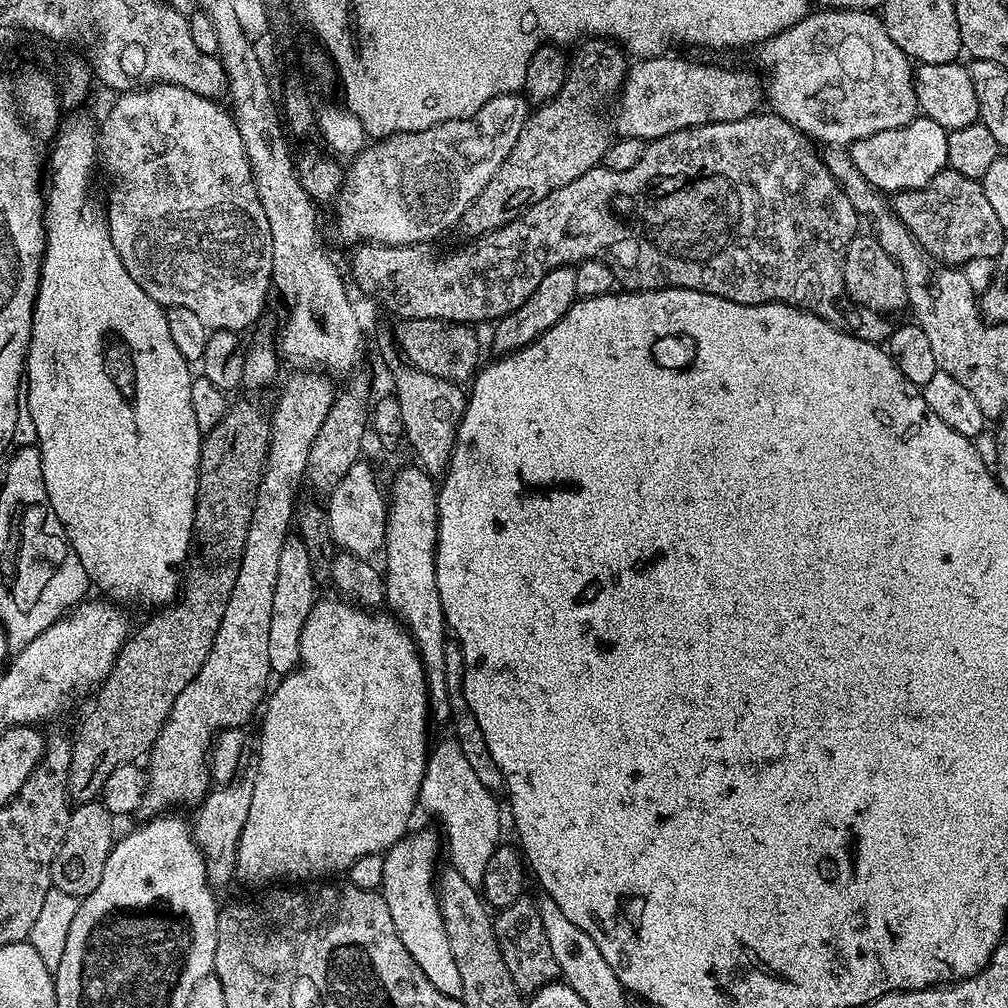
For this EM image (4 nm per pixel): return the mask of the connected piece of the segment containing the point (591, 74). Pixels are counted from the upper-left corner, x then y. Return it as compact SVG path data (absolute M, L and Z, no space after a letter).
M589 38L576 50L568 60L568 73L562 82L562 90L558 90L558 94L550 102L539 105L524 121L518 134L518 142L514 142L514 150L506 154L506 162L498 166L498 174L494 174L494 178L486 182L486 190L482 190L482 194L478 194L474 202L470 202L470 210L462 214L458 228L459 231L464 231L468 238L479 238L487 232L497 232L499 228L505 228L523 212L530 210L530 206L542 202L546 194L562 190L562 186L574 182L574 178L582 178L582 174L586 174L603 161L606 150L614 139L614 109L620 99L624 75L628 73L630 60L615 40Z

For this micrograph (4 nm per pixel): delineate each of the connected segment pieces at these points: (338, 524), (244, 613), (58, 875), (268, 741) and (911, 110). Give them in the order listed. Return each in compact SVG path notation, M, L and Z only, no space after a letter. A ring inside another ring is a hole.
M365 462L350 466L346 478L334 486L327 497L326 509L329 518L329 530L337 549L351 552L353 556L372 558L384 546L384 535L388 525L388 509L385 501L380 501L380 492L376 489L376 480L372 477L372 468Z
M304 370L299 374L292 374L288 381L284 384L284 389L280 392L280 397L276 400L276 409L271 409L270 419L272 421L272 437L270 438L270 446L268 447L268 460L264 463L264 473L260 479L258 486L258 494L254 498L254 510L250 514L250 530L246 530L246 542L244 543L244 553L242 554L242 562L238 566L238 578L234 581L234 590L230 590L230 602L226 602L226 614L222 614L222 622L218 626L218 634L214 634L214 646L210 646L210 654L206 654L206 662L202 662L202 666L198 670L198 674L190 682L190 686L186 686L186 690L182 690L182 694L178 694L178 702L174 702L174 710L170 710L170 714L166 718L166 722L162 726L162 730L158 734L158 738L154 742L151 752L146 757L146 775L148 778L148 789L140 803L139 815L144 818L155 818L161 814L167 813L175 804L192 804L191 806L199 805L200 801L208 795L210 791L210 753L212 745L217 736L221 732L226 732L231 728L243 729L244 723L251 718L252 715L257 715L258 709L265 703L266 693L269 691L270 683L268 679L274 676L272 667L270 666L270 618L274 610L274 590L278 582L278 562L280 555L284 549L284 544L290 539L288 532L288 524L293 523L294 513L298 505L298 497L296 491L299 490L300 484L305 483L304 471L306 470L306 462L310 458L310 446L314 446L314 438L318 434L318 426L322 426L322 422L326 422L326 414L330 414L330 406L334 399L334 389L327 375L317 374L312 370Z
M89 802L86 804L76 804L71 809L69 826L66 830L65 840L57 852L57 856L52 863L52 886L60 891L65 891L77 898L83 898L98 890L98 882L102 882L102 870L106 870L106 858L110 858L114 847L114 835L112 836L112 823L114 817L112 813L104 809L103 803Z
M317 599L310 610L310 618L302 628L300 639L300 663L298 670L283 677L280 685L271 689L262 708L264 721L260 724L260 757L256 760L256 776L251 777L250 814L246 814L246 826L242 826L242 838L238 842L236 855L236 876L260 884L263 880L276 879L276 882L300 882L311 876L328 878L331 872L347 873L348 867L366 854L385 853L393 848L409 831L408 819L412 811L417 811L420 787L424 771L428 766L430 740L428 744L428 683L424 677L424 667L420 661L420 651L412 640L407 628L391 614L371 616L371 611L358 610L355 603L347 599Z
M863 8L819 11L801 15L794 26L755 49L756 60L764 67L766 104L772 107L769 109L809 140L821 140L824 146L850 146L855 140L879 132L896 132L898 126L912 123L918 115L914 64L890 38L883 19L875 11Z

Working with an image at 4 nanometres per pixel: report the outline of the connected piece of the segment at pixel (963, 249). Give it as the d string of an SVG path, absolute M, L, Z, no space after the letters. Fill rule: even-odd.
M945 168L925 188L898 192L891 197L892 209L898 214L898 218L914 234L921 248L932 257L933 261L944 266L963 266L974 258L995 258L999 256L1002 246L1006 243L1006 229L1002 222L994 215L990 202L986 199L986 190L983 183L974 178L966 178L966 174L958 174L952 168Z

